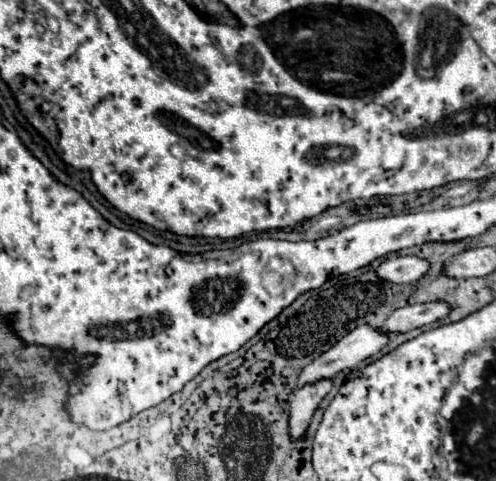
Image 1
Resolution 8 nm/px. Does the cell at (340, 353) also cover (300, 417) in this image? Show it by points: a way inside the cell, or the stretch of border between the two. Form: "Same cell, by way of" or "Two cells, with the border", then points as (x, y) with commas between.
Two cells, with the border (297, 388), (305, 386), (305, 384), (317, 382), (317, 380), (322, 380), (325, 378), (334, 378)

